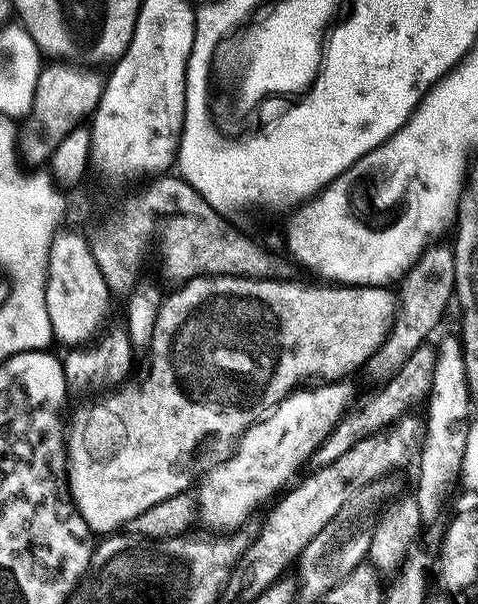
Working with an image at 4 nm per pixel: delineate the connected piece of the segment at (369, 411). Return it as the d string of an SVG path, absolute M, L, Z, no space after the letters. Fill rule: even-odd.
M426 344L422 345L416 352L412 352L412 356L408 356L405 364L387 377L390 379L387 380L386 386L380 387L362 407L359 405L357 408L351 409L338 421L336 428L320 444L320 448L316 448L316 452L310 458L309 465L314 468L328 466L336 460L340 460L340 456L344 456L356 444L360 444L360 440L373 434L380 434L399 420L405 419L409 415L406 413L418 401L421 403L430 392L434 359L435 351L431 347L429 350L429 345Z

